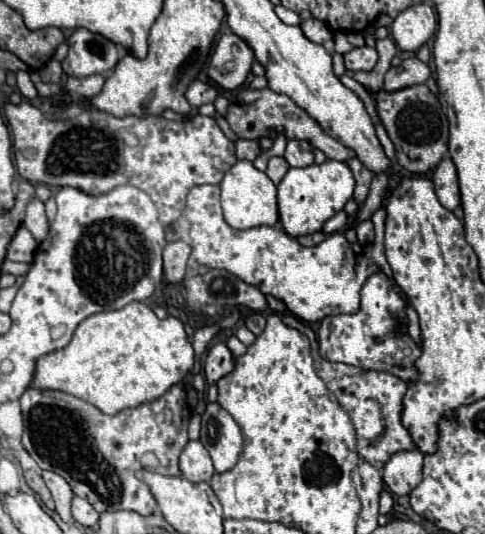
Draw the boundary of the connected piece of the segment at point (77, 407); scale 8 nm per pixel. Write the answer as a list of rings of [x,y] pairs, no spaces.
[[[173,385],[159,399],[117,415],[105,415],[75,395],[29,387],[21,395],[21,411],[25,419],[23,447],[27,453],[41,469],[51,469],[65,477],[73,493],[87,499],[99,513],[129,509],[139,515],[151,515],[157,503],[149,487],[137,477],[139,469],[154,470],[161,461],[161,473],[181,475],[177,471],[177,455],[189,441],[189,405],[183,385]]]

